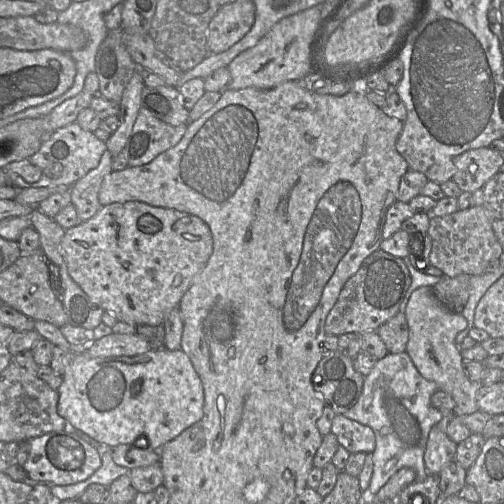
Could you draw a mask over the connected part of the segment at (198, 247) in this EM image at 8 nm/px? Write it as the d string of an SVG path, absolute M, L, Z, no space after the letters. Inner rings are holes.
M139 201L102 206L91 219L65 231L61 254L68 273L90 300L118 321L130 325L163 324L168 312L180 301L203 270L213 252L208 225L199 217L175 209L160 208Z

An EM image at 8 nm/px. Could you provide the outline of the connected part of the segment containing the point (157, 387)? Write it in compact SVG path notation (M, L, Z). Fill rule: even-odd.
M87 349L82 354L75 354L73 360L62 376L63 381L58 388L59 400L57 405L58 414L63 417L70 426L83 431L91 438L105 446L115 447L120 444L134 445L140 449L159 451L160 448L176 438L181 432L200 421L203 417L204 389L199 375L193 367L190 358L182 350L150 350L136 356L112 356L112 357L90 357Z

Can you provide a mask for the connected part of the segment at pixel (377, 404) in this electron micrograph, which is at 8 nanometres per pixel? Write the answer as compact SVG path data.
M406 352L388 353L377 360L372 371L365 376L359 400L344 416L369 426L375 434L373 472L369 487L364 492L366 497L375 495L401 468L412 468L417 481L423 481L431 474L424 461L429 433L435 426L446 433L446 415L431 403L436 390L436 383L420 374Z

